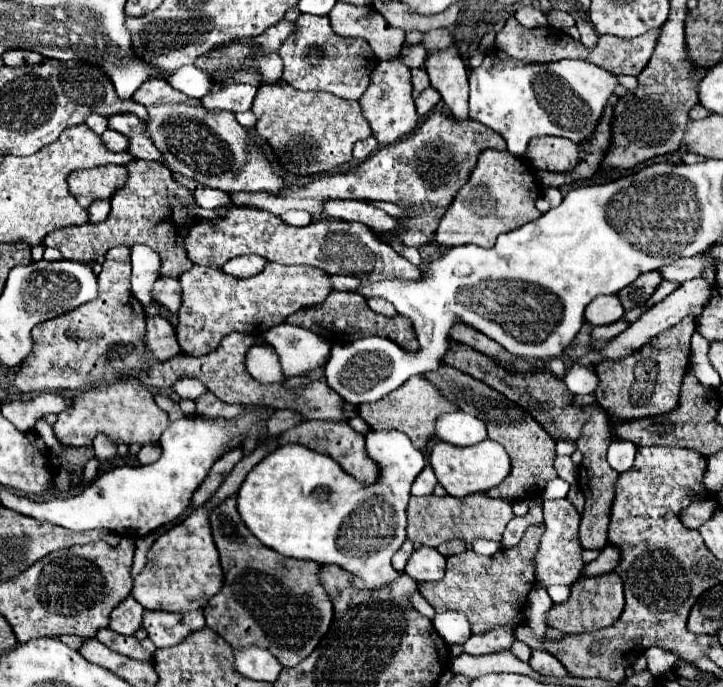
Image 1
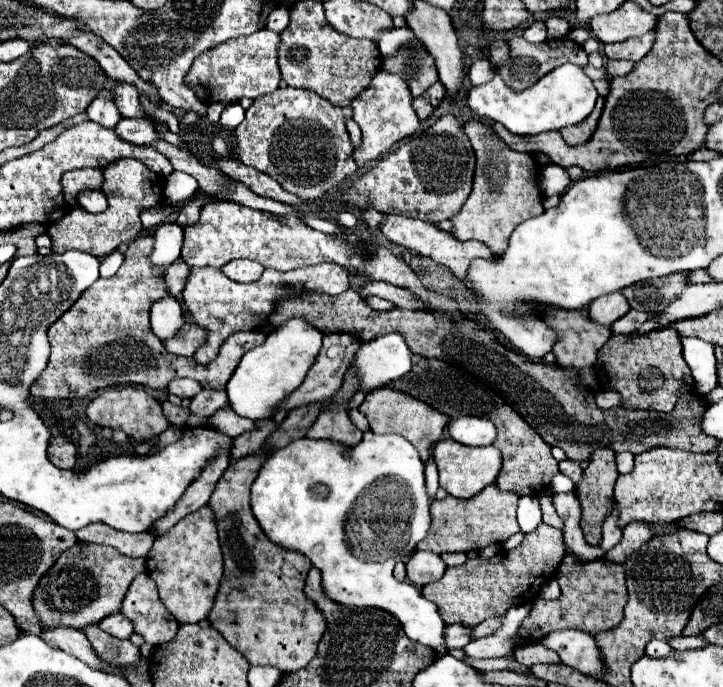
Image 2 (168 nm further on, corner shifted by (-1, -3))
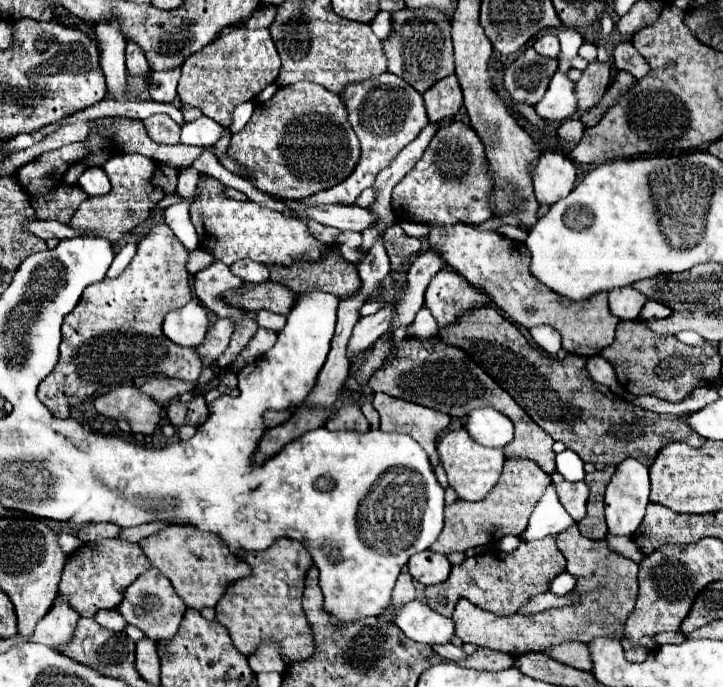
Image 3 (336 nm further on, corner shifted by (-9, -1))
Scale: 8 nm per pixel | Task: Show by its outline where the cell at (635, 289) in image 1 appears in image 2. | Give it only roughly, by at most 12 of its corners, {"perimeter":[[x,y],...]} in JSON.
{"perimeter":[[687,274],[623,288],[631,308],[663,312],[689,286]]}

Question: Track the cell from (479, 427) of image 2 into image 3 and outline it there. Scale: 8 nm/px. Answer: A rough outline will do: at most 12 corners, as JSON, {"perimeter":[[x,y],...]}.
{"perimeter":[[495,408],[467,416],[465,430],[481,446],[503,448],[513,422]]}

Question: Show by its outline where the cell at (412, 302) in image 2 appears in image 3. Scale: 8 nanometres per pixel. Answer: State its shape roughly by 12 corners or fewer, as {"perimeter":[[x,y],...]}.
{"perimeter":[[451,266],[437,272],[425,306],[439,326],[489,298]]}

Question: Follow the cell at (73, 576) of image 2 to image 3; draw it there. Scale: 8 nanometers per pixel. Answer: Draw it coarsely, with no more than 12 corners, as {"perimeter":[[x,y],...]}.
{"perimeter":[[121,538],[83,544],[59,598],[81,616],[117,608],[151,562]]}

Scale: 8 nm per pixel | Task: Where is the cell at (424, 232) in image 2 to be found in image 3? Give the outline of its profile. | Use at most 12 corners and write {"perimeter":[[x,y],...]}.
{"perimeter":[[433,224],[427,242],[525,328],[565,352],[613,344],[607,294],[573,302],[529,274],[529,250],[499,232]]}

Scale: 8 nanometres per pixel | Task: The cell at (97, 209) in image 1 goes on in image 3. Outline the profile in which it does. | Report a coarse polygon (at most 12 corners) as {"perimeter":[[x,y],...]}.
{"perimeter":[[89,168],[79,186],[89,196],[111,192],[107,174],[101,168]]}

